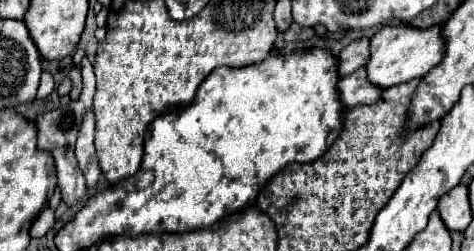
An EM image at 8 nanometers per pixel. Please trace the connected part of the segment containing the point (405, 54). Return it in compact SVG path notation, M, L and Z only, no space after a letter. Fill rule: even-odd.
M383 26L371 38L371 58L367 62L369 80L375 86L391 88L413 78L425 76L445 56L445 36L441 28L413 28L413 26Z

